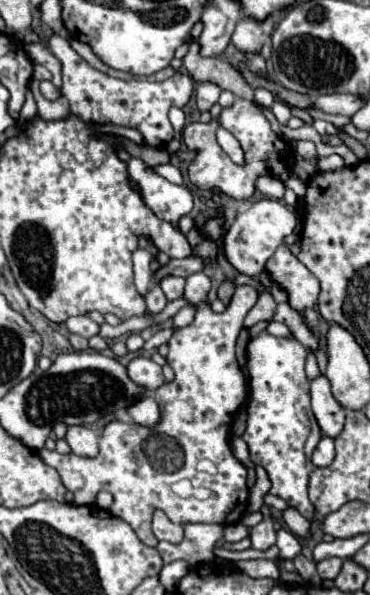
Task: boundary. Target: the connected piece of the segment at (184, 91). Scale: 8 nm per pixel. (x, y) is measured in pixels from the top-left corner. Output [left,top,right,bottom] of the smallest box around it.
[49,35,193,147]

